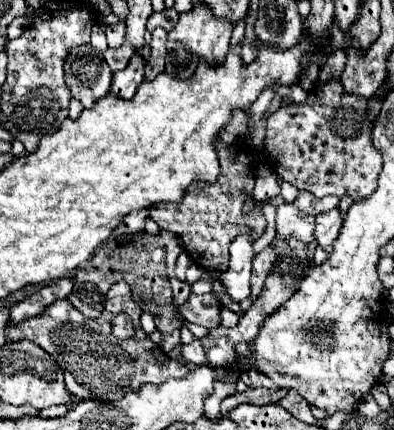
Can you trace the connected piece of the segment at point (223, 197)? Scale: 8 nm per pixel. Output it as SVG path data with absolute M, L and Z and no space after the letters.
M216 138L214 148L216 148L218 158L220 158L220 176L218 176L218 180L214 184L192 182L180 202L176 202L176 204L162 204L160 202L160 204L152 206L150 208L150 218L162 230L170 230L170 232L174 232L182 240L186 252L190 254L190 258L192 258L192 262L196 266L200 266L206 272L224 272L228 268L228 248L230 248L232 240L238 234L248 234L250 238L258 240L264 234L264 230L266 230L266 218L262 214L262 204L260 202L256 202L256 206L250 212L244 212L244 204L248 200L254 200L252 198L252 188L254 188L254 182L256 182L256 172L252 174L250 164L246 162L244 150L242 150L242 148L250 148L246 144L246 140L236 140L234 144L226 144L222 138Z

